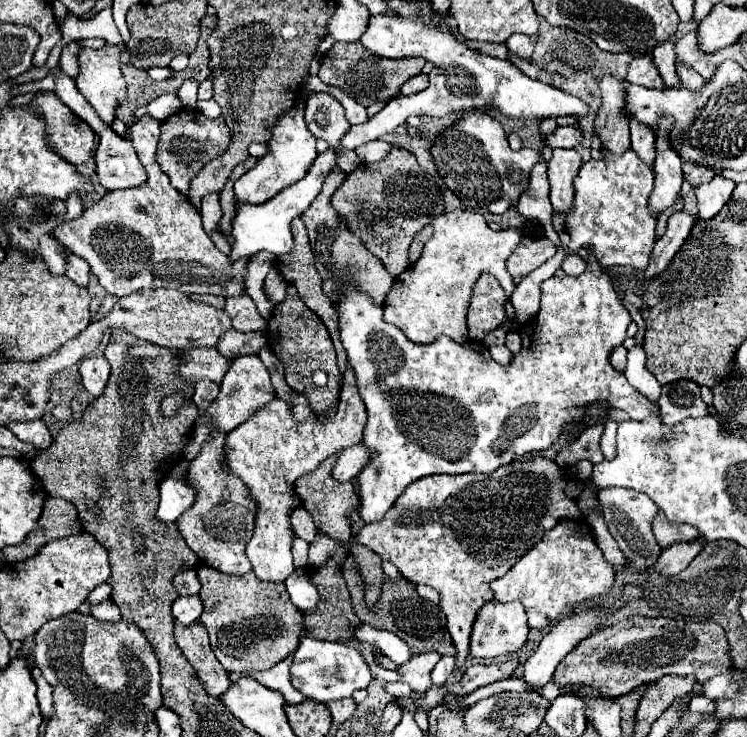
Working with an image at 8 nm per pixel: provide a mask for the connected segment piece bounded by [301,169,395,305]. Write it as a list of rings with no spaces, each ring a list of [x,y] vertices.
[[[341,169],[329,173],[329,177],[325,179],[323,183],[323,189],[321,189],[321,195],[313,201],[313,205],[309,205],[309,209],[301,215],[301,221],[305,223],[307,227],[307,233],[309,233],[309,241],[311,241],[311,247],[313,247],[313,255],[315,255],[315,267],[323,279],[323,291],[327,295],[327,299],[331,301],[331,305],[337,305],[337,299],[339,295],[343,293],[341,291],[341,283],[345,283],[347,279],[359,287],[363,293],[367,293],[377,305],[383,305],[387,293],[391,291],[393,287],[393,275],[385,269],[385,265],[375,257],[371,255],[365,245],[361,243],[359,237],[355,237],[353,233],[349,233],[349,229],[345,227],[345,223],[339,219],[339,215],[335,213],[335,209],[331,207],[329,199],[331,195],[337,191],[337,187],[343,183],[345,179],[345,173]]]

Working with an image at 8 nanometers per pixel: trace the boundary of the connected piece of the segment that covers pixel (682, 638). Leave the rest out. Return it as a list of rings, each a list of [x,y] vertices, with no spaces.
[[[629,617],[611,627],[583,639],[557,667],[553,683],[565,693],[573,693],[579,685],[593,687],[605,697],[625,695],[635,687],[655,681],[663,675],[689,675],[693,673],[699,683],[709,681],[713,675],[725,671],[731,663],[727,653],[725,631],[713,623],[687,623],[667,617]]]

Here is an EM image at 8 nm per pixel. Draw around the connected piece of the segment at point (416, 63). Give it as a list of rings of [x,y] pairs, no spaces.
[[[337,41],[331,51],[323,57],[321,69],[319,69],[319,79],[327,85],[335,85],[341,91],[345,91],[351,99],[361,103],[363,107],[369,107],[381,99],[391,99],[399,93],[401,85],[419,75],[425,65],[423,57],[403,57],[403,59],[383,59],[377,57],[357,41],[357,43],[345,43]]]

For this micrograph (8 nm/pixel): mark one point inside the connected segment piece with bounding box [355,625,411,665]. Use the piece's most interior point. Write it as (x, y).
(390, 645)

